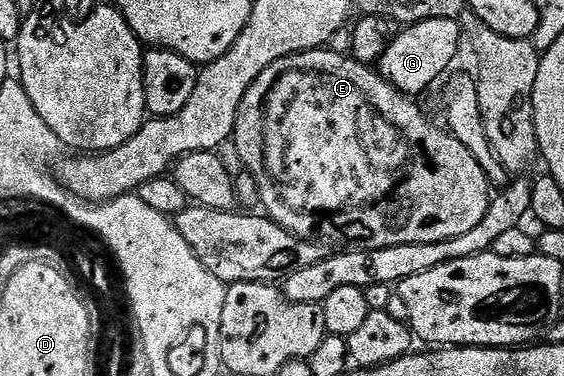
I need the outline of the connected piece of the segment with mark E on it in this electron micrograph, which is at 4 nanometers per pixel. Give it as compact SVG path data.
M331 49L302 50L300 54L290 54L269 64L269 68L265 68L265 72L261 72L261 76L257 76L257 80L253 80L249 92L245 92L245 100L241 100L241 108L237 112L235 121L233 143L235 142L235 150L239 153L240 160L243 161L242 169L250 172L257 180L257 188L261 192L261 207L265 211L266 217L274 220L281 228L293 232L298 238L318 240L323 244L336 242L339 245L336 247L339 248L351 248L356 245L355 225L359 222L358 245L365 250L376 250L381 248L381 234L389 232L389 226L415 226L417 182L413 182L413 180L409 182L409 178L413 178L411 174L419 174L419 172L415 172L415 170L411 172L411 166L405 166L405 164L407 162L411 164L413 160L423 158L423 162L427 166L425 172L427 170L451 172L451 216L445 218L449 222L439 232L437 240L453 240L457 236L465 236L465 232L473 232L473 228L477 228L477 224L481 224L481 216L485 216L493 197L493 187L487 181L481 164L477 164L477 160L473 160L473 152L469 152L469 148L465 148L465 144L461 144L461 140L454 138L450 130L442 125L434 126L427 119L426 112L415 103L418 101L412 95L403 94L397 88L393 88L393 84L389 84L379 75L378 69L372 68L368 63L358 62L350 53L338 54L337 51Z

